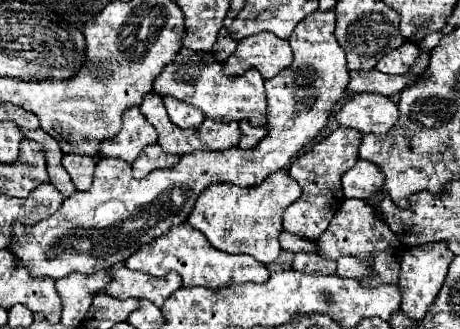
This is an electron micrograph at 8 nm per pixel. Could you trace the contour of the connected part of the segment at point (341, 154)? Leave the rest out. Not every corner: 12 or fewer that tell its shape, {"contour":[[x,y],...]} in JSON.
{"contour":[[338,128],[290,164],[286,232],[316,240],[344,202],[360,132]]}

